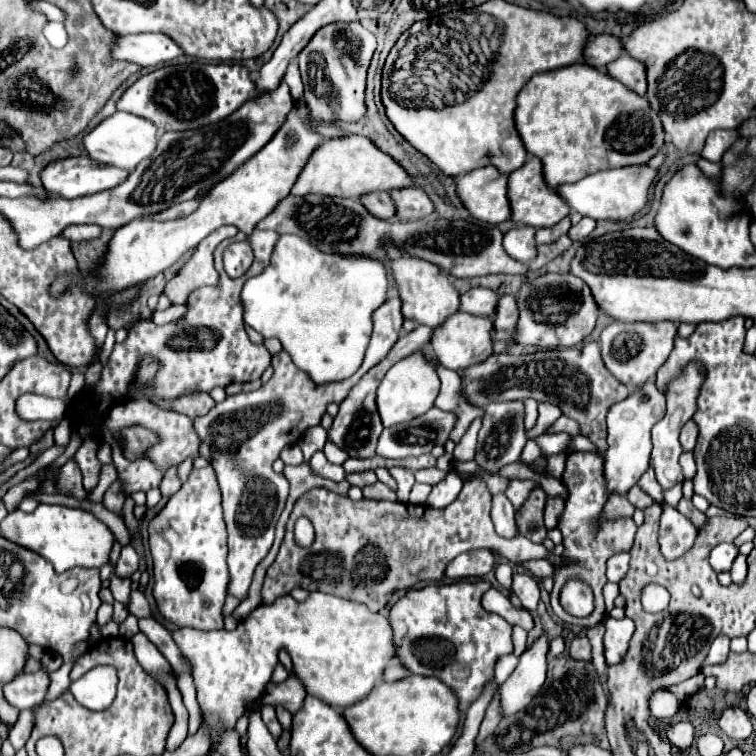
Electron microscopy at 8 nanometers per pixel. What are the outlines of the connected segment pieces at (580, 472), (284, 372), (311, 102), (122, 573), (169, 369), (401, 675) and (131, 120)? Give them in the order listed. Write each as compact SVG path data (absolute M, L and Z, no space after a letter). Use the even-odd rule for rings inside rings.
M585 451L585 453L573 453L567 459L567 467L565 473L561 477L561 481L567 485L569 489L569 499L565 503L565 511L559 519L559 531L563 533L563 547L565 547L565 557L571 557L575 563L567 565L563 569L557 569L555 573L555 587L551 591L551 607L555 611L557 617L561 617L565 623L575 623L579 627L593 627L601 621L603 613L605 613L605 603L603 603L603 585L607 583L605 577L605 561L607 557L611 557L611 553L621 553L621 551L629 551L633 545L633 537L637 531L637 525L633 523L633 519L615 519L615 521L599 521L601 509L607 501L607 493L603 493L603 457L597 451ZM569 579L583 579L589 581L589 587L593 591L595 597L595 609L589 617L585 619L577 619L569 613L565 613L565 609L559 603L559 593L563 589L563 585Z
M393 293L373 313L373 335L367 347L367 355L363 365L349 379L331 385L317 385L307 377L307 373L295 367L287 351L281 351L273 355L275 373L261 389L229 395L223 403L217 403L211 413L193 419L193 425L201 437L201 455L207 457L213 465L223 493L223 513L229 531L227 565L231 577L227 595L233 595L239 601L247 597L253 571L273 545L275 521L279 519L289 493L287 479L271 469L273 461L279 457L283 447L287 447L293 439L297 441L295 435L299 431L303 435L309 427L319 425L327 405L339 405L349 395L353 385L391 351L399 339L401 323L401 301Z
M331 23L315 33L303 53L299 53L299 71L305 85L305 103L309 105L315 119L359 121L365 115L365 77L375 47L375 35L363 29L361 23ZM321 81L329 85L329 91L319 91Z
M131 545L123 547L121 557L119 557L117 565L115 565L115 575L121 577L121 579L129 579L137 571L137 567L139 567L139 557L137 557L135 549Z
M255 229L249 235L249 241L255 251L255 261L251 269L241 275L239 279L231 279L225 269L223 269L223 251L233 243L233 241L243 241L247 239L245 233L237 233L235 237L229 237L217 245L213 251L215 259L215 269L219 273L219 285L217 287L199 287L187 297L187 311L179 321L167 323L167 325L155 325L153 321L137 321L129 329L129 337L123 343L115 343L107 363L101 369L101 379L93 389L85 389L83 395L73 403L71 407L71 417L79 425L91 427L91 431L83 437L81 447L73 455L73 461L83 473L83 487L85 491L93 491L99 473L101 473L101 461L97 459L97 449L99 449L99 439L95 435L95 427L107 417L109 409L117 405L119 401L127 399L143 399L143 393L153 393L155 401L167 401L175 399L181 395L189 393L209 393L215 387L227 387L229 383L245 383L245 381L255 381L263 375L263 371L271 365L271 353L263 345L253 345L245 333L243 325L243 307L239 301L239 293L243 289L243 283L259 275L267 265L271 257L271 249L277 241L279 233L275 231L259 231ZM143 355L151 355L159 363L159 371L153 377L151 383L143 391L133 389L137 381L137 369L143 359Z
M391 661L391 663L385 667L383 681L397 681L397 679L405 679L405 677L407 677L407 671L399 665L399 661Z
M117 111L111 117L103 119L95 129L91 129L83 137L83 147L93 161L97 161L101 165L115 165L115 167L131 171L137 167L139 161L143 161L145 157L149 157L155 151L157 137L159 137L159 129L155 125L151 125L151 121L147 121L143 117L135 117L131 113Z

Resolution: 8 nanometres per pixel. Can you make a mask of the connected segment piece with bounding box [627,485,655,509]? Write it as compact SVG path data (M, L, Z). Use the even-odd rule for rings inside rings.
M639 485L631 487L631 491L627 493L627 499L633 503L633 507L639 507L639 509L645 509L645 507L655 503L651 497L647 497L647 493Z

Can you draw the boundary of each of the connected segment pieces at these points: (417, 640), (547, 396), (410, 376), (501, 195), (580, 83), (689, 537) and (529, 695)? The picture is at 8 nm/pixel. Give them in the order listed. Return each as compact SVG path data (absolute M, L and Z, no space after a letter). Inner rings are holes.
M485 579L475 583L427 585L403 595L389 611L393 647L401 665L409 673L441 679L457 695L461 713L469 709L483 693L483 687L493 679L497 659L513 653L513 627L481 607L481 597L489 587L491 583Z
M581 343L569 349L537 351L529 355L495 353L487 361L465 369L463 391L473 405L487 405L491 401L517 401L529 397L535 401L549 401L557 405L563 415L579 423L581 435L591 439L599 453L607 449L605 415L609 407L629 395L629 389L619 383L603 365L597 343Z
M413 353L401 361L397 361L385 373L385 377L375 393L375 403L377 403L383 427L393 427L397 423L405 423L405 421L411 421L411 419L427 413L427 409L433 407L437 393L439 393L439 377L435 373L435 367L431 363L427 363L421 353Z
M491 165L457 177L457 197L471 217L483 223L497 225L511 215L507 201L507 175L491 169Z
M583 63L567 65L545 73L535 73L519 91L515 103L515 129L523 141L525 151L543 161L543 179L551 189L563 183L575 183L597 171L641 165L665 145L659 115L647 105L645 97L639 97L637 93L623 89L619 81L611 81L611 77L607 77L603 71L591 69Z
M665 505L661 515L661 529L659 529L659 545L661 553L667 559L675 559L683 555L695 541L695 525L687 521L675 507Z
M541 635L519 657L519 665L515 667L511 677L501 685L501 705L505 715L523 711L543 685L547 671L547 651L549 639Z

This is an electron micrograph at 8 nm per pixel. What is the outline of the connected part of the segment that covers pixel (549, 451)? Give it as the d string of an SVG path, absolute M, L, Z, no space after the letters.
M543 433L543 435L535 437L533 441L539 445L541 453L543 453L545 457L549 457L549 455L553 455L553 453L563 451L563 449L567 447L567 441L569 441L569 439L571 439L571 435L567 435L567 433L557 433L557 435L547 435L547 433Z

